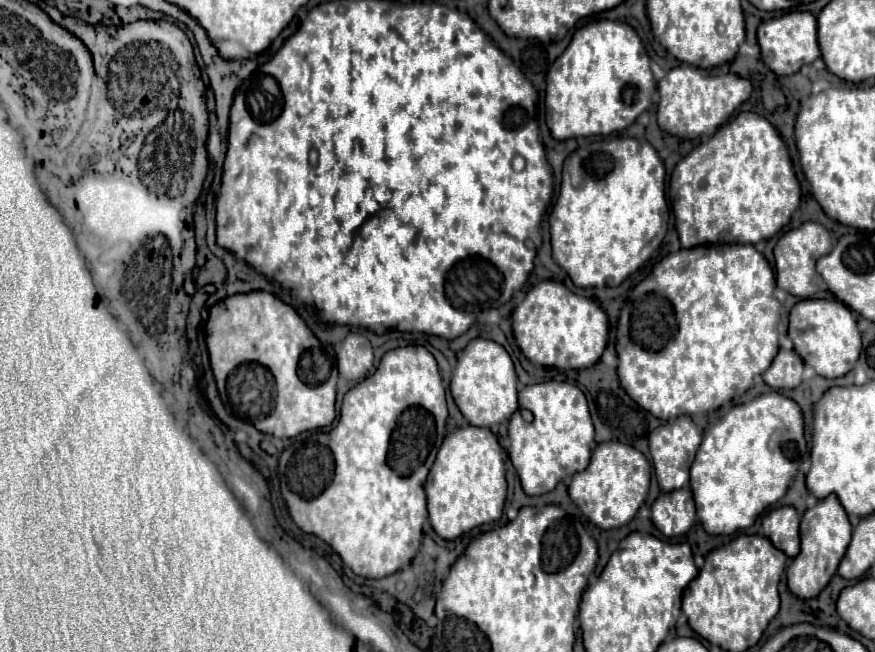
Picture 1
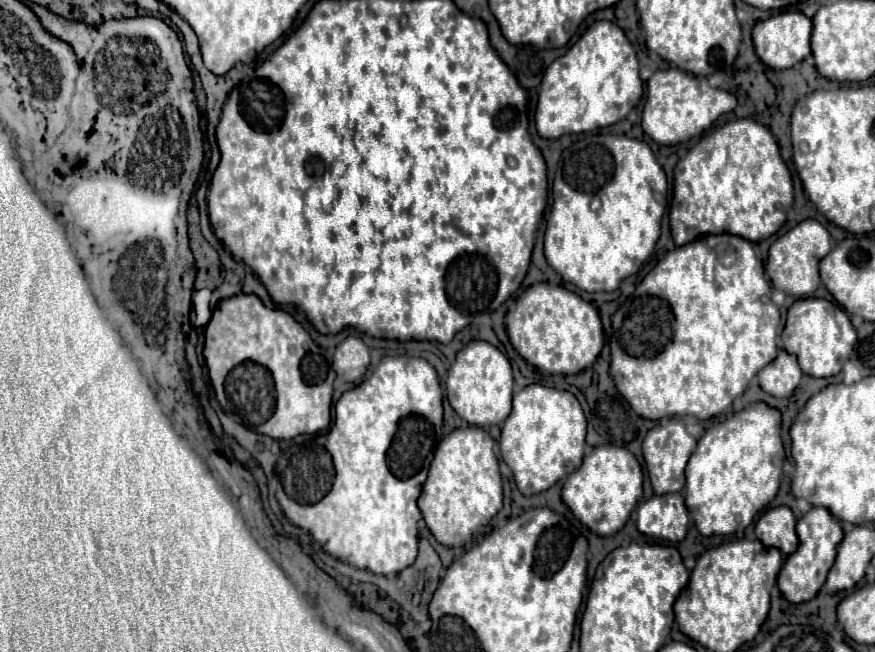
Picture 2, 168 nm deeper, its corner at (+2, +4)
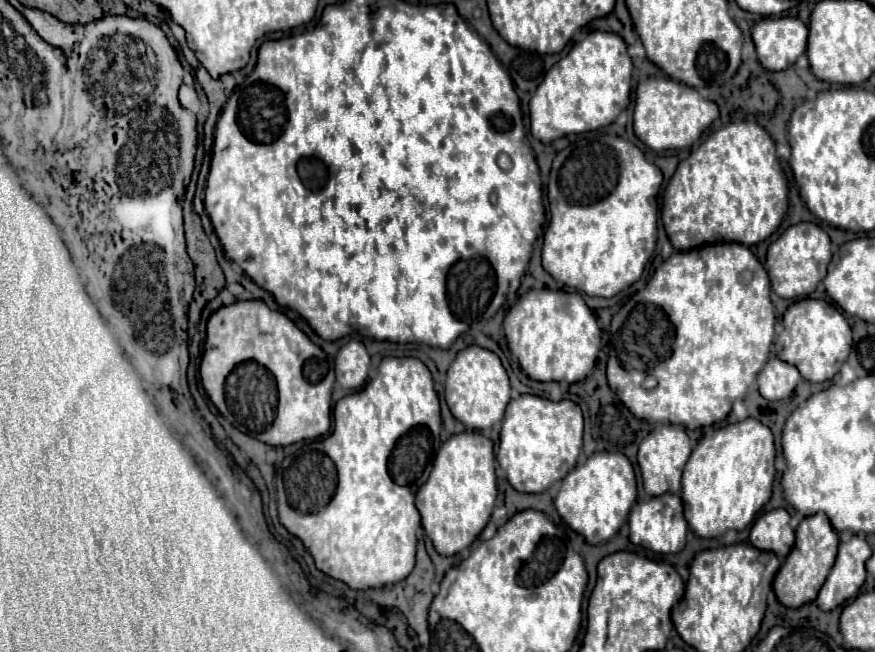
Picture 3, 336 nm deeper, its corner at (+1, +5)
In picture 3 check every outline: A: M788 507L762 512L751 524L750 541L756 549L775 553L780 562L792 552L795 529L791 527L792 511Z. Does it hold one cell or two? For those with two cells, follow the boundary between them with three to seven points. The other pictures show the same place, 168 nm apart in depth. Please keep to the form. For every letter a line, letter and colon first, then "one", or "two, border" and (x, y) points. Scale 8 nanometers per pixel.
A: one

